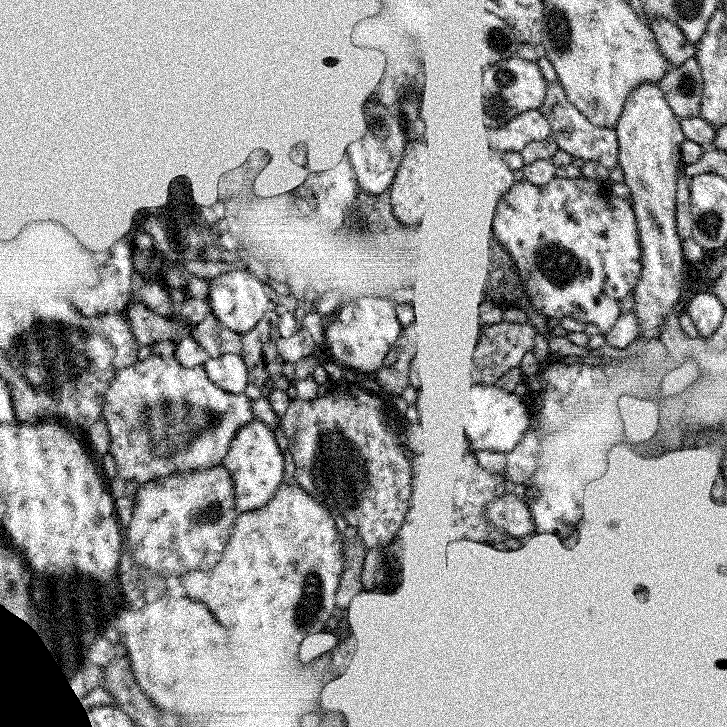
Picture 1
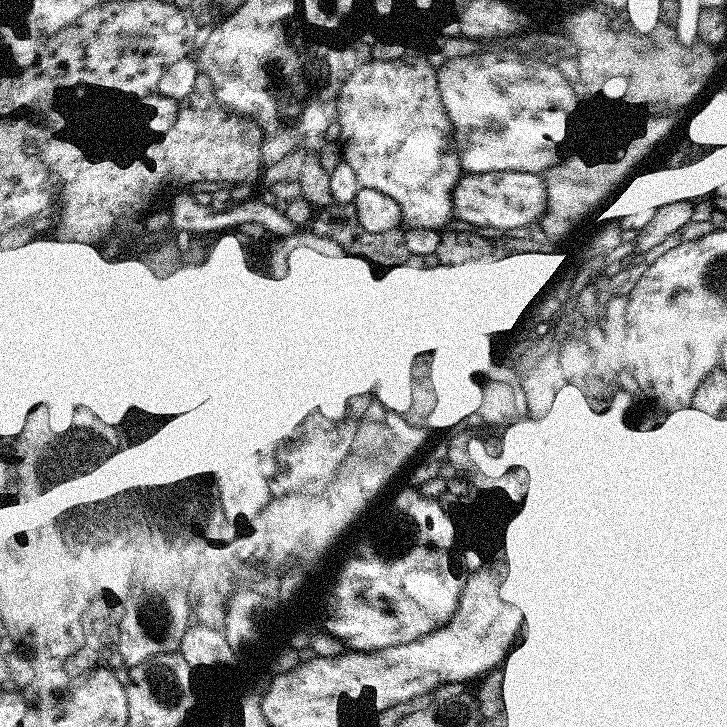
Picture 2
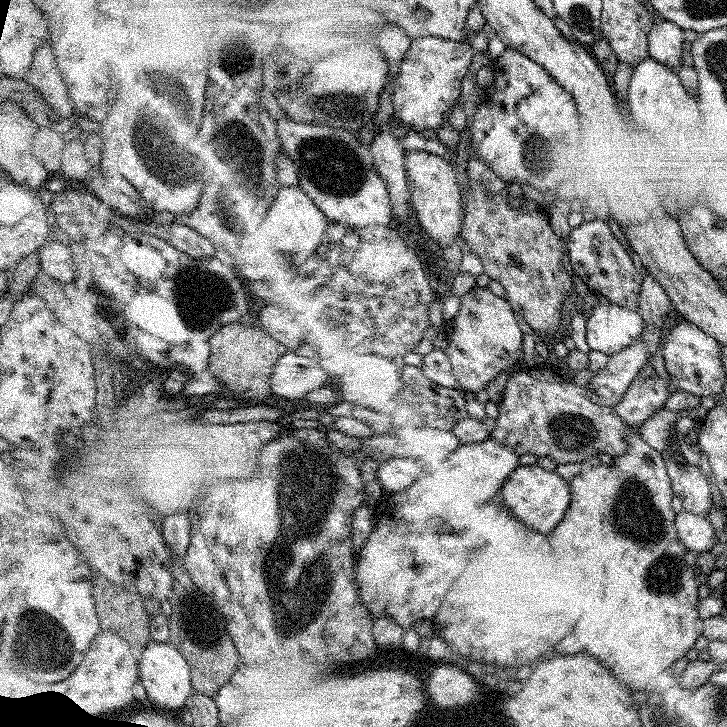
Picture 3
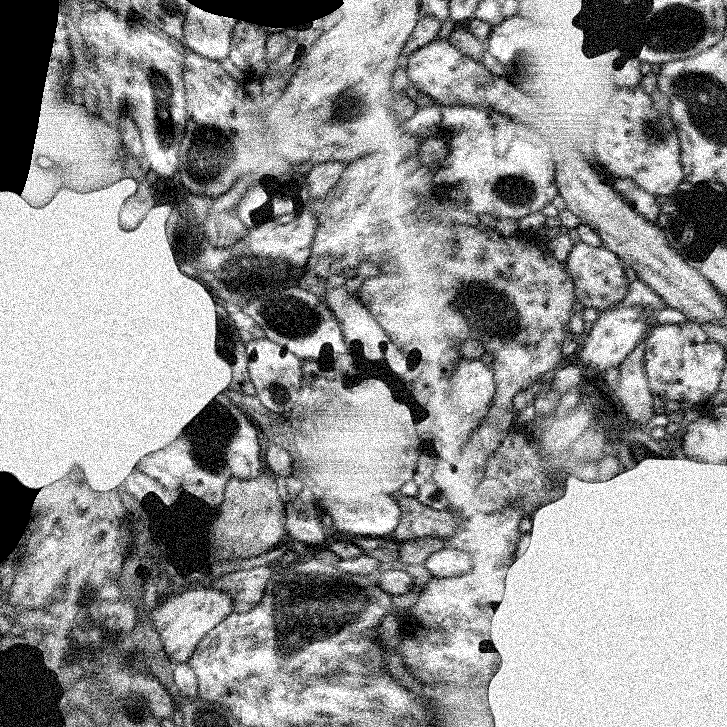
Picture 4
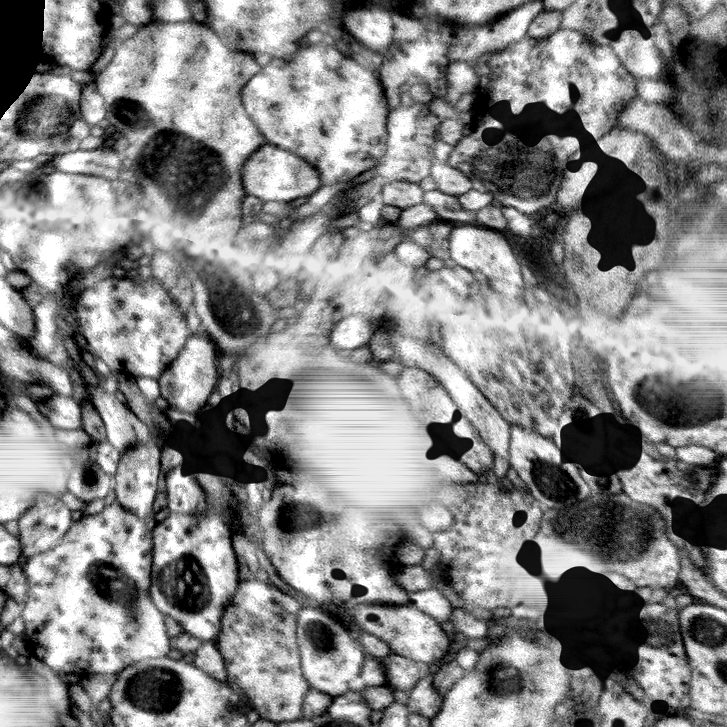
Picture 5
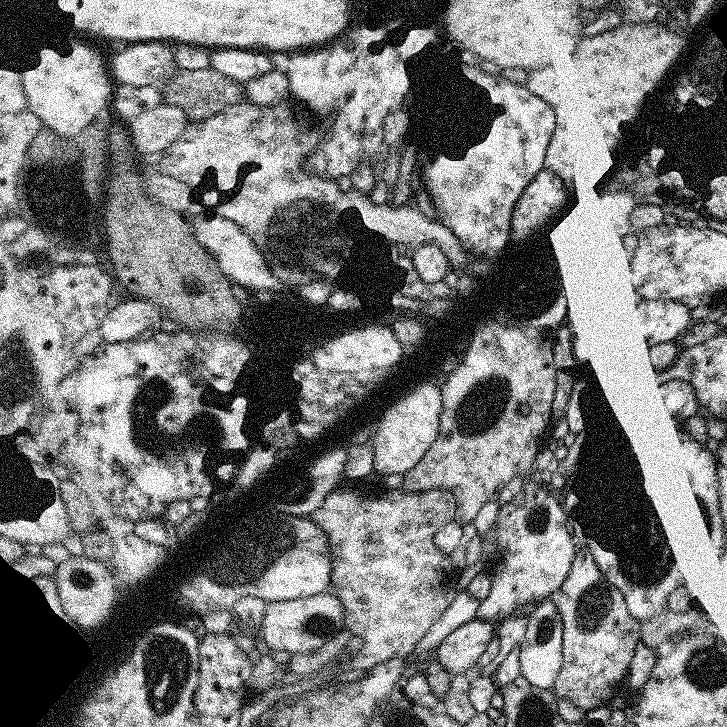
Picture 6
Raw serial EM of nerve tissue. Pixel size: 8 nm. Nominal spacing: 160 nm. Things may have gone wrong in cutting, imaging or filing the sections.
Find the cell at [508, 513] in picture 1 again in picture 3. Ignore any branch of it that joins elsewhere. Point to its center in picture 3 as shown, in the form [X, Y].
[646, 394]

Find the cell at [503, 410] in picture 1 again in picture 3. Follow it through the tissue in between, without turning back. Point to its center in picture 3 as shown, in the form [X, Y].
[613, 326]

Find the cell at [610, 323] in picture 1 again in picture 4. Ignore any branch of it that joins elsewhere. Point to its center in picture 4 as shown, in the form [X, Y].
[501, 165]

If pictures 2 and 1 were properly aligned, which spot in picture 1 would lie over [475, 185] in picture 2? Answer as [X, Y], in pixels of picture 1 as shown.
[242, 461]

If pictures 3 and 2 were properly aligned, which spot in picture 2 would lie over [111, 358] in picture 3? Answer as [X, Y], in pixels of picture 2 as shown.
[43, 223]

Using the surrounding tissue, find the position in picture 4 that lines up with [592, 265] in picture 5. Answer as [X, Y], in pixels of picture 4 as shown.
[252, 524]

